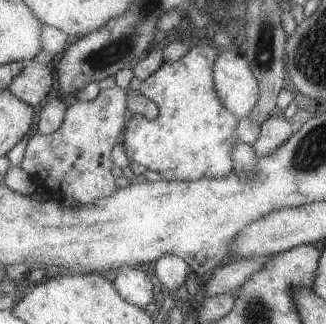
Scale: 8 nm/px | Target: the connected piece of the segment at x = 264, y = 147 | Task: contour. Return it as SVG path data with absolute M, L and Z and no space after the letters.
M276 112L260 127L258 139L253 144L255 152L258 156L273 154L293 136L295 129L290 119L285 120L282 113Z

